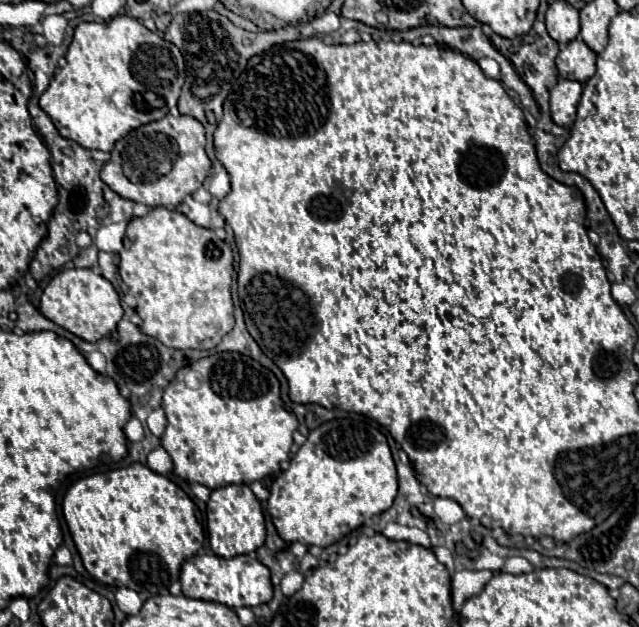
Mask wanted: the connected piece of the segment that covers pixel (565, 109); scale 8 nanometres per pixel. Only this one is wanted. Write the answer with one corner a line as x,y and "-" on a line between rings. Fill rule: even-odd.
559,80
551,92
551,116
555,124
571,128
575,120
575,110
581,100
583,86
577,80

